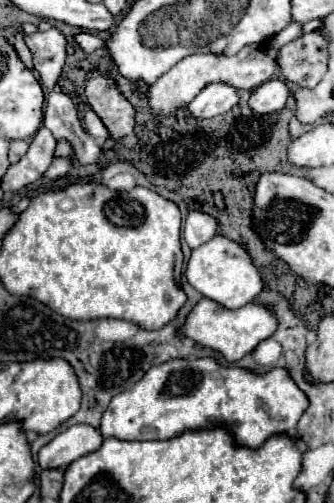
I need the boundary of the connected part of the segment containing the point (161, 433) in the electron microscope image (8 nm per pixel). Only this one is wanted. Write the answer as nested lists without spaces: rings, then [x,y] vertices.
[[[202,357],[194,361],[174,359],[162,365],[150,367],[146,375],[122,395],[116,395],[100,421],[100,433],[104,439],[116,437],[124,441],[162,441],[178,437],[182,431],[200,431],[222,427],[232,433],[236,447],[258,449],[266,439],[274,435],[292,435],[298,419],[308,407],[306,395],[294,385],[284,369],[272,369],[270,373],[256,377],[254,373],[240,367],[222,367],[212,357]]]

